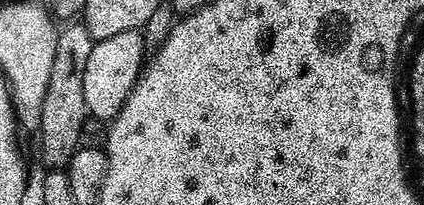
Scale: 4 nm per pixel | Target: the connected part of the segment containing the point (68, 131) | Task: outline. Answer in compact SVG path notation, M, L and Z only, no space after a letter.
M69 24L57 35L55 64L51 64L51 80L47 84L47 96L43 96L41 109L41 158L49 168L68 167L71 156L82 145L81 133L85 130L87 111L83 100L83 71L87 68L87 56L91 56L94 39L84 24Z

